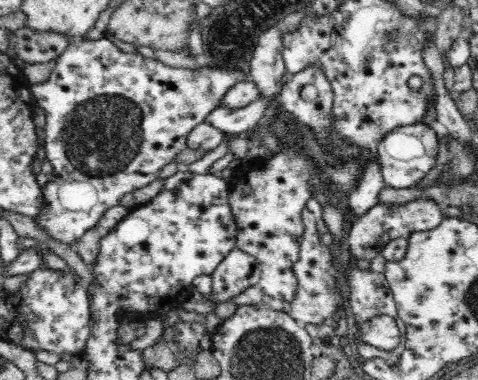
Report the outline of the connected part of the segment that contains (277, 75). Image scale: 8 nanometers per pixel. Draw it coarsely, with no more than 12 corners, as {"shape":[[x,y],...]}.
{"shape":[[264,30],[251,57],[249,79],[261,97],[282,91],[282,36]]}

